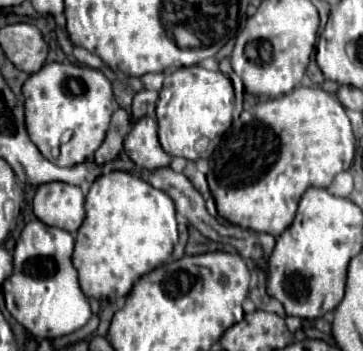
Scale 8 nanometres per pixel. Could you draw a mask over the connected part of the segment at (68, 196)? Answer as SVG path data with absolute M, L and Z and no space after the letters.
M51 181L39 185L33 197L33 213L45 225L59 227L71 235L77 235L77 229L85 219L83 199L85 195L77 185Z

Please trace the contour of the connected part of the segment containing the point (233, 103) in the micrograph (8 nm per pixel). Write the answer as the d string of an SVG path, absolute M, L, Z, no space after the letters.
M198 64L181 67L171 75L167 75L156 103L158 138L165 153L169 153L171 157L183 157L190 161L208 159L223 139L225 131L230 130L234 120L238 120L238 127L241 127L239 123L242 123L240 115L243 111L244 92L241 78L233 71L230 73L223 73L219 69L209 71Z

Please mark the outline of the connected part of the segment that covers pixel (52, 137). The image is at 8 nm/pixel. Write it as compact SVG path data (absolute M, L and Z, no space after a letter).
M45 63L41 71L33 73L23 83L23 95L25 95L25 121L31 141L49 161L61 167L73 167L77 163L93 159L93 153L99 149L99 145L105 139L111 115L117 109L109 79L97 69L73 63Z

